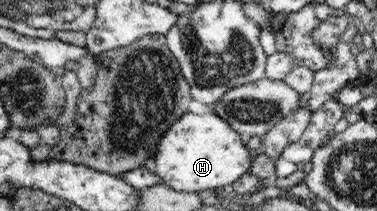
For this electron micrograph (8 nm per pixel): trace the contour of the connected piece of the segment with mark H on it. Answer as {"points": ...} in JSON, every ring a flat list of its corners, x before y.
{"points":[[187,111,158,138,154,151,141,168,147,168,160,183,177,192,212,191,235,182,250,169,251,157,244,147,245,140,222,118,213,113,194,114]]}

